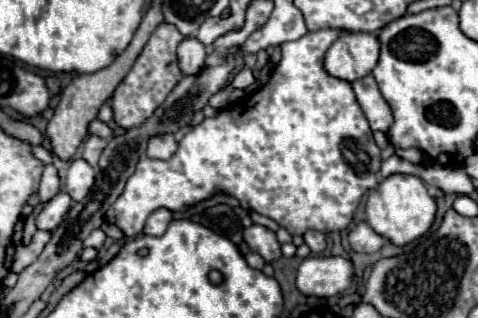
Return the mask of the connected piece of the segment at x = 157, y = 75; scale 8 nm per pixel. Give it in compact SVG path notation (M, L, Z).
M161 23L159 29L155 29L155 33L147 41L139 61L135 61L131 73L127 73L127 77L121 81L121 85L115 89L115 93L109 101L113 107L113 113L115 113L115 121L123 129L133 127L133 113L153 113L165 101L165 97L171 93L171 89L183 79L181 69L177 65L177 47L183 41L185 41L185 37L177 29L171 29L171 25Z

